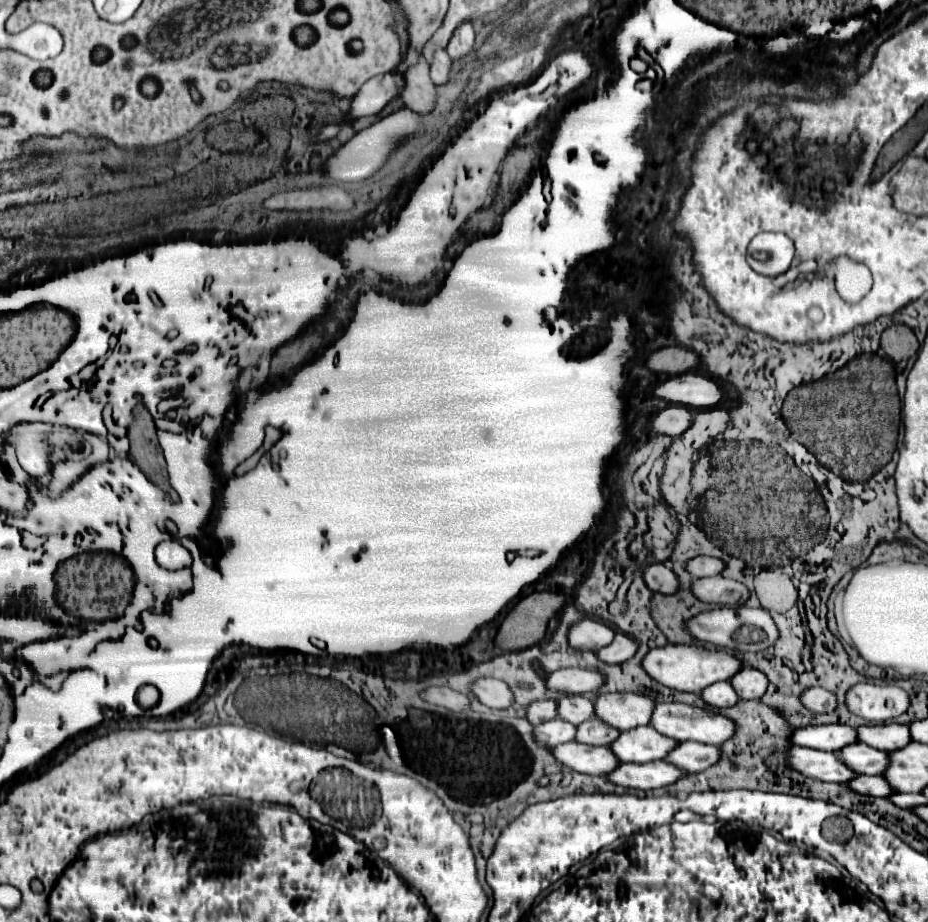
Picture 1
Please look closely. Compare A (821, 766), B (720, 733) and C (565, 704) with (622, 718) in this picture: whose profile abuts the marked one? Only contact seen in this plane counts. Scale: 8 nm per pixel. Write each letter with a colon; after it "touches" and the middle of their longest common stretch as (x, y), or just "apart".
A: apart
B: touches (652, 713)
C: touches (593, 707)

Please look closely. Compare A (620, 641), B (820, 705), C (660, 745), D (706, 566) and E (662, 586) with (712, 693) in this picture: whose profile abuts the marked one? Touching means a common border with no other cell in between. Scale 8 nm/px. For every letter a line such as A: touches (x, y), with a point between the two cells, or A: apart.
A: apart
B: apart
C: apart
D: apart
E: apart

